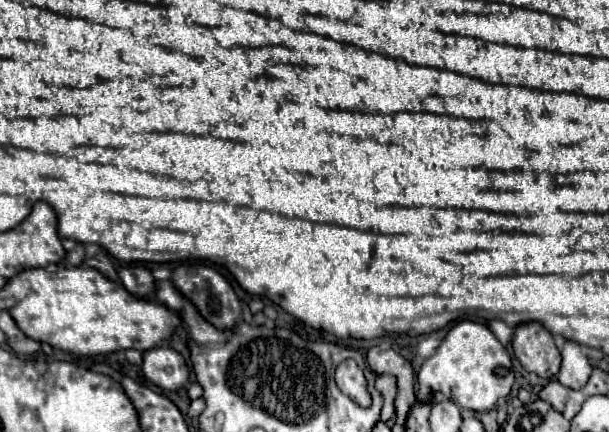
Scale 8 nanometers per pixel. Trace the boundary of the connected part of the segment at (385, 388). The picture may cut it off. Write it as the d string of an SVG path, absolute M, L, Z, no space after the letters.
M378 375L376 389L380 389L380 393L384 397L384 411L392 411L394 409L394 399L396 399L396 393L398 393L396 377L394 375Z

